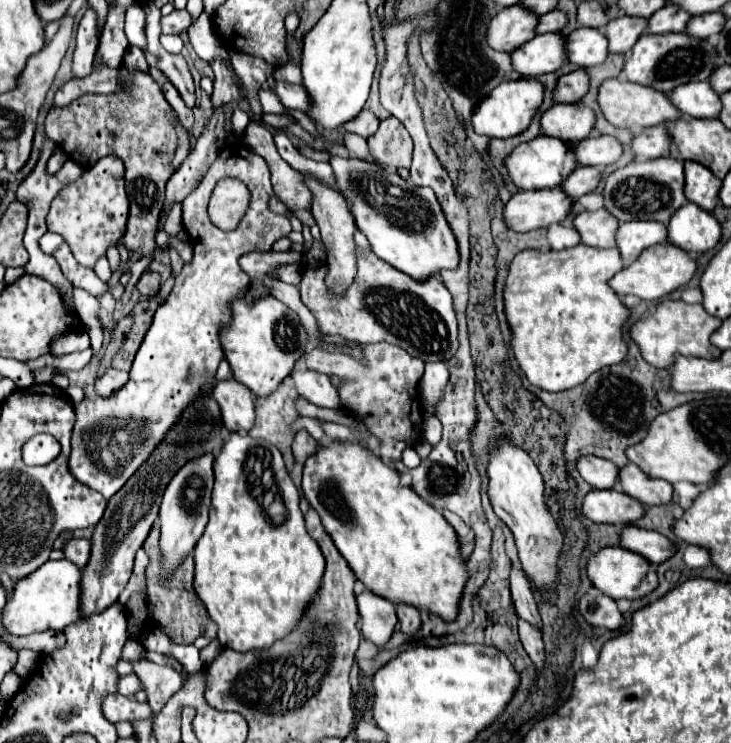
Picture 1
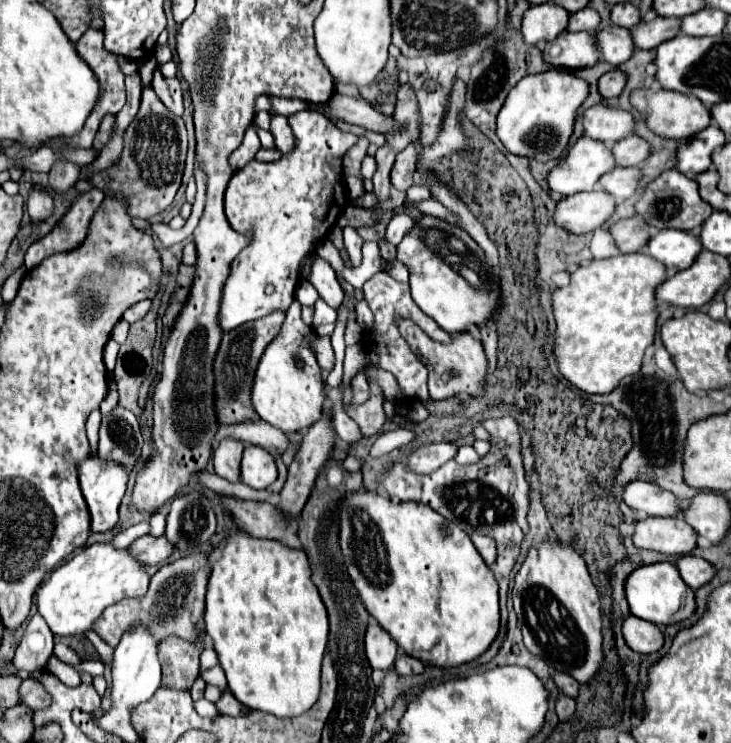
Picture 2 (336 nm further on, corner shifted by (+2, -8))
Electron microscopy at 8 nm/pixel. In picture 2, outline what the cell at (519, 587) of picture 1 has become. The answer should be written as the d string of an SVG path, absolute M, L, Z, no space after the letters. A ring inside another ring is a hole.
M553 671L551 673L551 677L553 677L553 681L555 681L555 685L565 693L565 695L569 695L569 697L577 697L577 689L579 689L579 683L571 677L571 675L567 675L567 673L561 673L561 671Z

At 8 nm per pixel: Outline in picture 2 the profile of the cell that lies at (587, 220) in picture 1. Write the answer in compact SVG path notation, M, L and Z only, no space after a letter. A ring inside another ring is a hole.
M629 217L613 223L609 233L621 253L635 253L645 247L645 239L649 239L649 231L641 217Z

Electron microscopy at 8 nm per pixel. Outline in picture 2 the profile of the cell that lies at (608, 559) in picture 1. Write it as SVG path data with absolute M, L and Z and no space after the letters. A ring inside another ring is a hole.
M651 563L637 567L625 581L625 597L631 609L631 615L657 623L657 625L669 625L679 623L695 611L695 595L685 581L681 581L679 571L671 563Z

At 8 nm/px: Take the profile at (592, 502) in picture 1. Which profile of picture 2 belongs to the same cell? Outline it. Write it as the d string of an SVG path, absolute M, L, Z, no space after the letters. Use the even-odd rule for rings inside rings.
M647 517L635 523L633 545L667 555L687 555L697 535L681 517Z

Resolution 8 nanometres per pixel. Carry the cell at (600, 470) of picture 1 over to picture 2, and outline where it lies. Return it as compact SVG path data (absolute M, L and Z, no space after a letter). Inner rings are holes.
M631 481L623 485L623 501L647 517L677 517L677 499L673 493L649 481Z

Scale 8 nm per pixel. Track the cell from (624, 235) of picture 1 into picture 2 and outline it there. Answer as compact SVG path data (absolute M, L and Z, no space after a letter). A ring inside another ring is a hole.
M659 231L645 245L645 253L663 263L669 275L689 267L701 249L699 237L687 231Z

